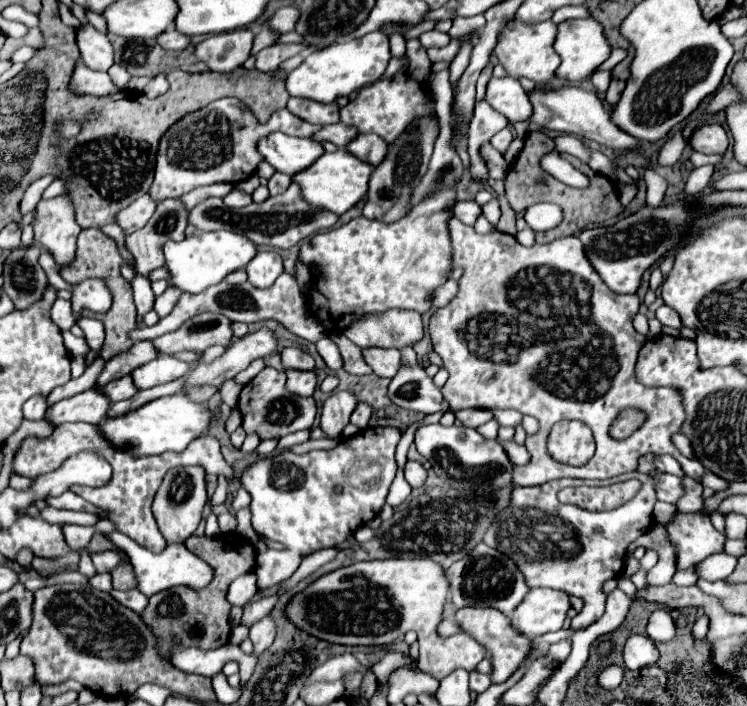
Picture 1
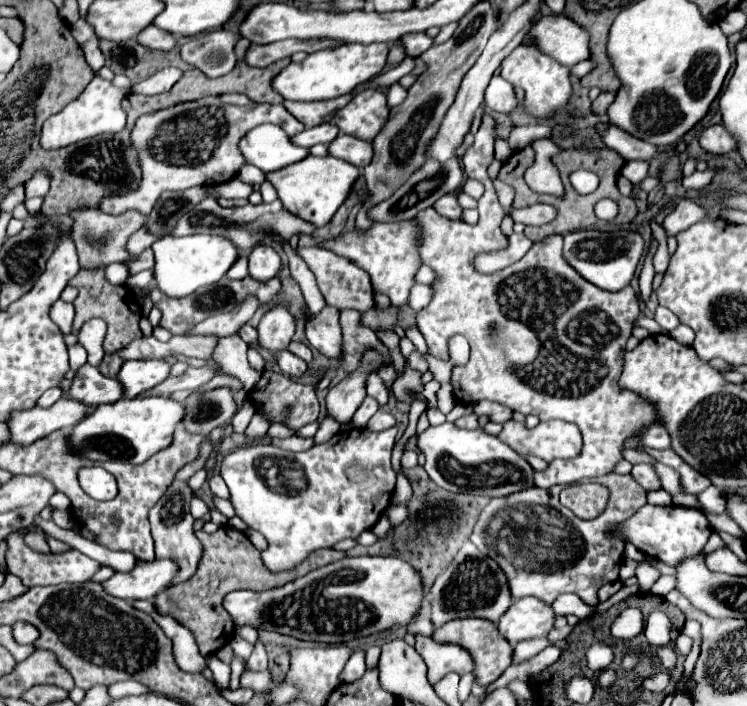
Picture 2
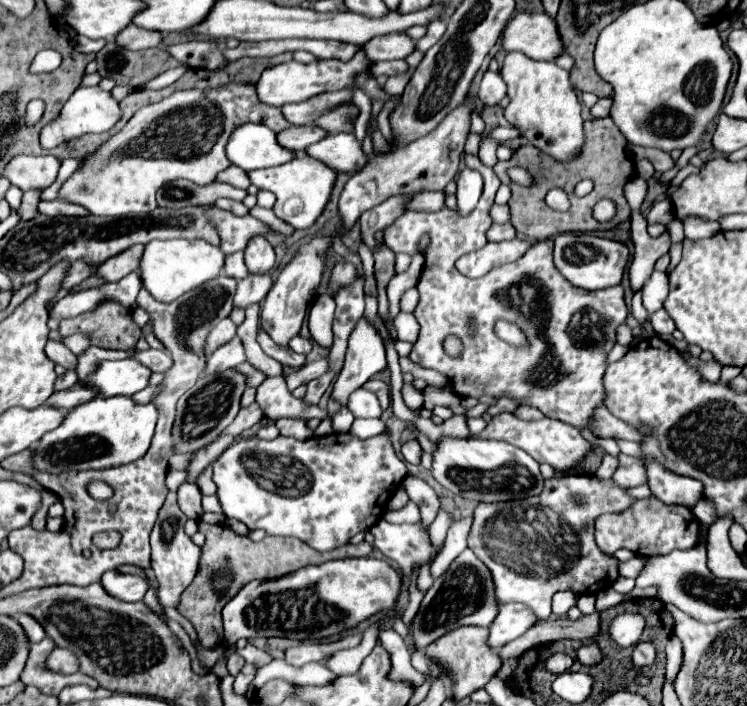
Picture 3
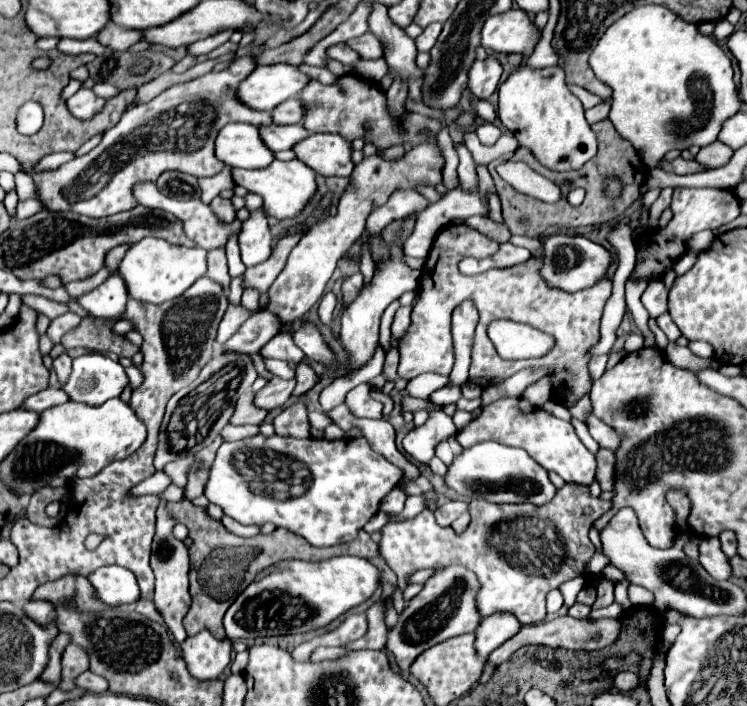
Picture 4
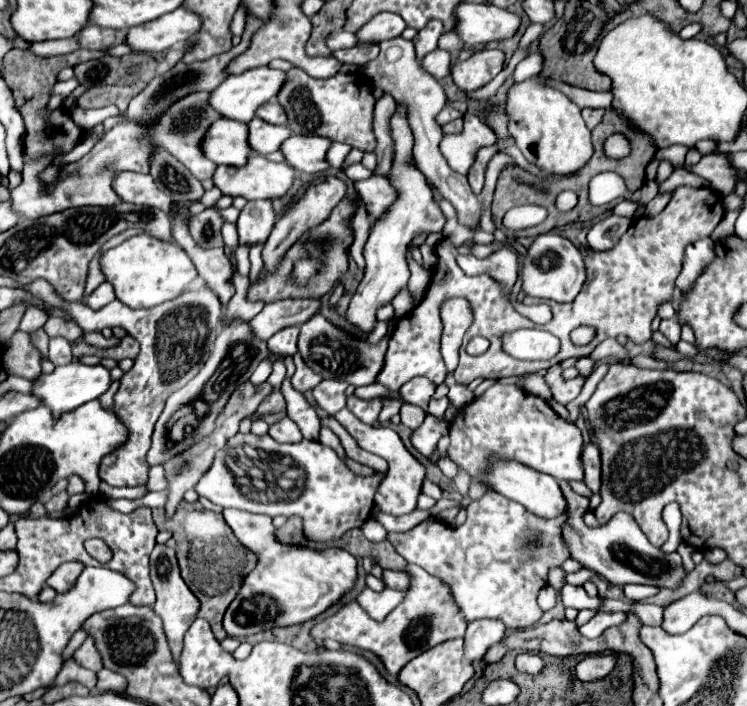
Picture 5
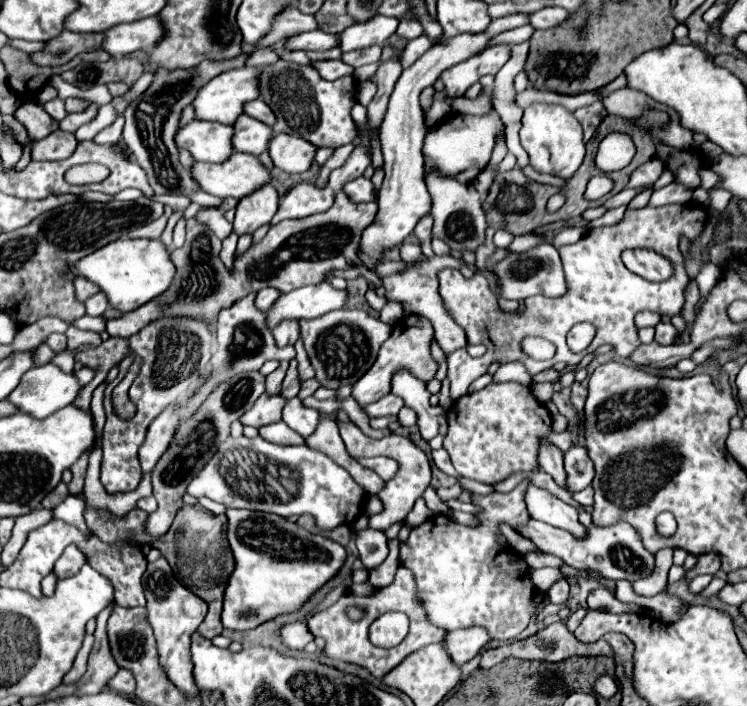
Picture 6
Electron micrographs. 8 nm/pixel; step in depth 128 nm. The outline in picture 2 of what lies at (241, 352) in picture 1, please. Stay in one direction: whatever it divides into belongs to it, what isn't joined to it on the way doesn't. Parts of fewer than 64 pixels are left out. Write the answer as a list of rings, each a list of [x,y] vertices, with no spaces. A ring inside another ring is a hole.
[[[286,304],[272,306],[258,324],[258,340],[266,350],[288,348],[294,332],[296,332],[296,320]]]

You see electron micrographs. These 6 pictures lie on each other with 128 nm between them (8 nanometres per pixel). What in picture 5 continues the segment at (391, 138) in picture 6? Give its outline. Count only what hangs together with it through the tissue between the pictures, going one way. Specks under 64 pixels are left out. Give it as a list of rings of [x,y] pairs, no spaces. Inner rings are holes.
[[[396,102],[396,110],[390,118],[390,136],[394,140],[394,160],[388,174],[388,180],[392,188],[396,190],[396,200],[386,208],[386,212],[372,224],[368,240],[364,244],[364,278],[356,290],[356,294],[350,300],[350,306],[346,310],[348,322],[356,324],[362,332],[370,332],[376,324],[376,308],[390,302],[400,288],[406,288],[410,270],[406,262],[406,250],[412,238],[424,232],[442,232],[444,226],[444,214],[434,200],[434,194],[430,186],[426,184],[426,176],[416,166],[416,160],[412,156],[414,146],[414,134],[408,124],[408,108],[404,108],[402,102]]]

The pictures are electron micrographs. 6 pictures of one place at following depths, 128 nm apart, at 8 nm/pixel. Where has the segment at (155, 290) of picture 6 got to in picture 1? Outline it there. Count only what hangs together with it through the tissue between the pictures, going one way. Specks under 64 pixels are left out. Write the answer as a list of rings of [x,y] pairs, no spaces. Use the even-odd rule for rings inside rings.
[[[218,230],[218,232],[196,232],[184,238],[182,242],[168,240],[162,246],[164,252],[164,266],[170,272],[168,284],[190,294],[198,294],[206,290],[212,284],[218,284],[222,278],[226,278],[230,272],[238,268],[246,268],[246,264],[254,258],[256,246],[246,238],[236,232],[228,230]]]

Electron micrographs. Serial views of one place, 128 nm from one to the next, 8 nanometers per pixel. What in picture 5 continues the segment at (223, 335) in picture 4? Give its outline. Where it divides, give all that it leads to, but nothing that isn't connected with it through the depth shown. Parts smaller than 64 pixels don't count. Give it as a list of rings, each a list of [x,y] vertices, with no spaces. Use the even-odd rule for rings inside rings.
[[[232,266],[234,270],[234,276],[232,276],[232,282],[235,287],[235,294],[232,296],[232,300],[228,302],[226,306],[226,312],[224,312],[224,318],[244,318],[244,320],[252,320],[252,316],[256,316],[262,308],[264,308],[264,302],[258,300],[258,302],[248,302],[246,300],[246,288],[241,281],[247,281],[247,277],[240,275],[235,266]]]

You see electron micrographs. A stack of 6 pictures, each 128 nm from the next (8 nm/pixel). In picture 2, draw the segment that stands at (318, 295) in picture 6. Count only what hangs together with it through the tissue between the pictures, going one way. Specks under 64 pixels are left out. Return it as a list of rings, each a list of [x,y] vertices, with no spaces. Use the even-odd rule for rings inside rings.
[[[208,360],[206,366],[202,368],[188,368],[182,376],[176,378],[166,378],[162,384],[156,388],[148,390],[146,396],[160,396],[160,394],[170,394],[174,390],[196,390],[198,386],[210,382],[214,376],[218,376],[218,370],[222,366],[216,360]]]

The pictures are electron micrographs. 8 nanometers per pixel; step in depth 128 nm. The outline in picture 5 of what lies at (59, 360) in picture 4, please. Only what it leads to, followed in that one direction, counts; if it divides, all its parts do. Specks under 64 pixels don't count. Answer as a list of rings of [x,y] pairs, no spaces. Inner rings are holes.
[[[56,336],[56,338],[50,338],[50,344],[48,344],[48,358],[54,362],[54,366],[62,366],[62,364],[68,364],[72,362],[72,352],[70,352],[70,342]]]

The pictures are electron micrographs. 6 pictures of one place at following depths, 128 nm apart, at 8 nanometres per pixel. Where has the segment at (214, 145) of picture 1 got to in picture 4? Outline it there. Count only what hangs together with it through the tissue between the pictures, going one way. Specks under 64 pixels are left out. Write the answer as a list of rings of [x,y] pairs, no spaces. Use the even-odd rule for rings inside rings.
[[[256,52],[234,58],[230,62],[230,66],[220,72],[212,70],[196,80],[190,80],[184,84],[174,84],[168,90],[164,90],[160,96],[150,100],[148,104],[142,104],[142,106],[136,106],[136,108],[124,112],[120,122],[114,128],[110,128],[108,132],[104,132],[102,142],[94,150],[90,150],[88,154],[84,154],[80,158],[74,158],[68,164],[62,164],[56,170],[36,172],[32,176],[34,184],[36,184],[36,200],[40,200],[42,206],[52,212],[68,212],[70,210],[76,214],[100,218],[100,216],[110,216],[110,214],[134,208],[136,200],[130,192],[132,184],[144,182],[144,180],[156,182],[160,172],[164,172],[164,170],[190,172],[196,178],[218,174],[224,168],[224,164],[220,160],[216,160],[216,156],[214,156],[214,140],[216,140],[216,132],[224,124],[248,122],[254,126],[266,126],[272,122],[270,112],[252,112],[250,108],[244,108],[244,104],[240,104],[234,96],[236,84],[240,84],[240,80],[244,80],[244,76],[248,76],[254,68],[256,68]]]

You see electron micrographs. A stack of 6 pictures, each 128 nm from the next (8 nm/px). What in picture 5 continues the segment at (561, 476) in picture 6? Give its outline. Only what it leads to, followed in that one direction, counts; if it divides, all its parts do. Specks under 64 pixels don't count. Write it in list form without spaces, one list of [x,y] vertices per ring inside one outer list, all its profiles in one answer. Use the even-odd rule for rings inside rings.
[[[566,480],[558,482],[567,502],[566,522],[562,526],[562,538],[570,552],[570,558],[580,562],[582,568],[596,572],[600,578],[614,586],[624,584],[652,584],[658,588],[676,588],[686,576],[682,566],[666,566],[664,552],[654,548],[642,530],[636,526],[632,516],[616,514],[608,524],[592,528],[584,524],[583,515],[589,507],[589,499],[576,494]]]

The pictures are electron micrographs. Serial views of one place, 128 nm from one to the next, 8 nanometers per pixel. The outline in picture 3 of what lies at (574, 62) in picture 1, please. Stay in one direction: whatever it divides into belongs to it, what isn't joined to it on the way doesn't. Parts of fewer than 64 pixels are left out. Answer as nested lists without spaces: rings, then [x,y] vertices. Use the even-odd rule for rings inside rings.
[[[520,12],[520,14],[512,16],[502,30],[500,44],[506,52],[522,52],[534,60],[554,60],[562,52],[560,36],[556,32],[556,22],[554,22],[554,18],[548,18],[544,12],[542,14]]]

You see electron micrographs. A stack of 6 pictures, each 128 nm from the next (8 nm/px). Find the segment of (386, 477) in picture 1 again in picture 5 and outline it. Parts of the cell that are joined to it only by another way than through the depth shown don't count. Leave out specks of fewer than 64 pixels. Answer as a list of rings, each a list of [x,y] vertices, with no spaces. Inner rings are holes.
[[[236,434],[216,454],[210,470],[198,480],[194,490],[222,508],[238,508],[272,518],[296,514],[304,520],[308,538],[326,542],[340,538],[370,516],[374,492],[382,478],[384,474],[370,478],[352,474],[332,448],[314,440],[280,444],[268,434]]]

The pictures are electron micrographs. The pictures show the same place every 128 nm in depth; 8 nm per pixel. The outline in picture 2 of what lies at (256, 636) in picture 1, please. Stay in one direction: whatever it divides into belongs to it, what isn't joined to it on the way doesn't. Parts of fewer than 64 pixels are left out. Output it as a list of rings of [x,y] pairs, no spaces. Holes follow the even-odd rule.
[[[256,642],[252,656],[248,658],[248,670],[266,670],[268,668],[268,658],[266,658],[266,650],[260,642]]]

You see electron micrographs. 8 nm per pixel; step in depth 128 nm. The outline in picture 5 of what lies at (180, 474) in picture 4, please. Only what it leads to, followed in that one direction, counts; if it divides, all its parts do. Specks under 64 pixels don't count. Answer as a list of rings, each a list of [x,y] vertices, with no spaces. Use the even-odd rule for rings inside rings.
[[[152,466],[150,468],[146,490],[148,492],[160,492],[160,490],[164,490],[164,470],[162,470],[162,466]]]

